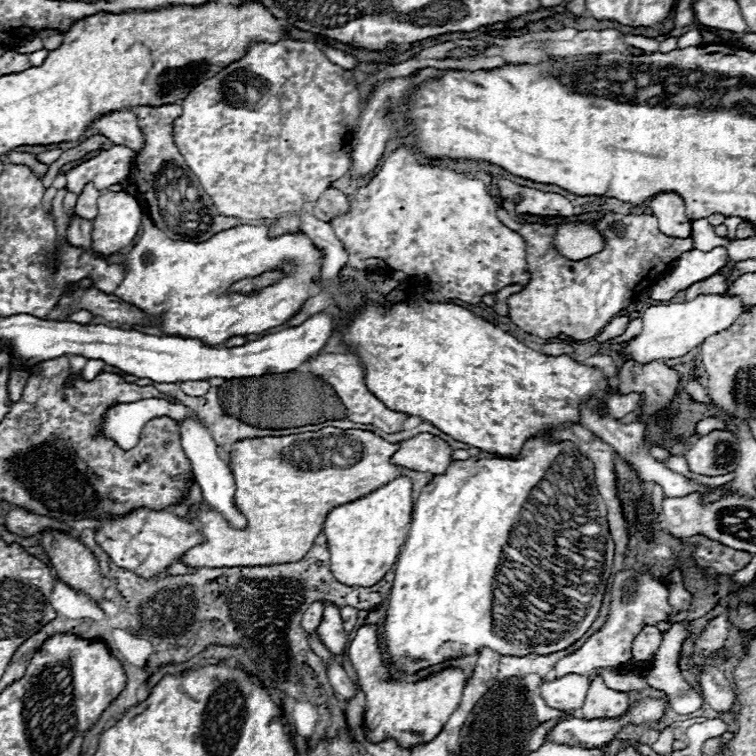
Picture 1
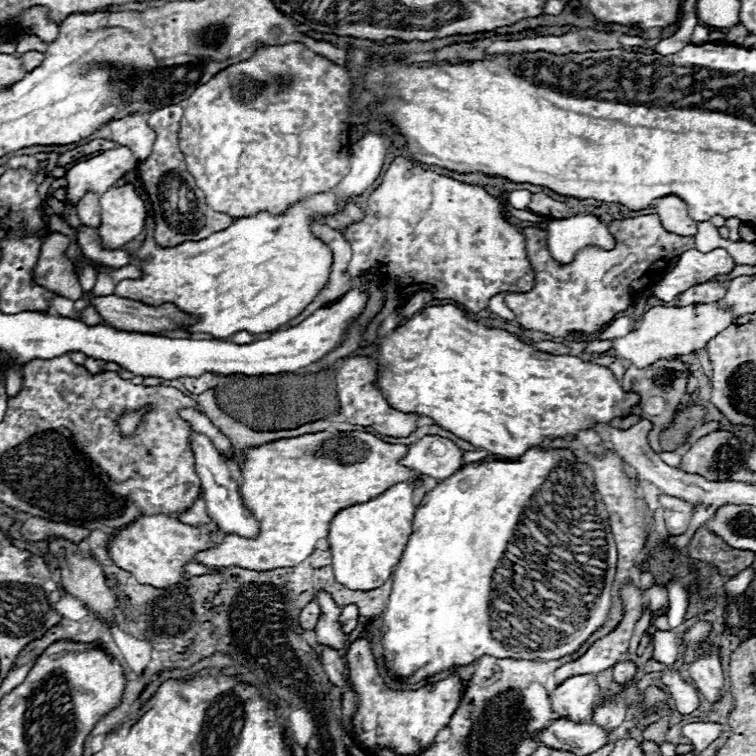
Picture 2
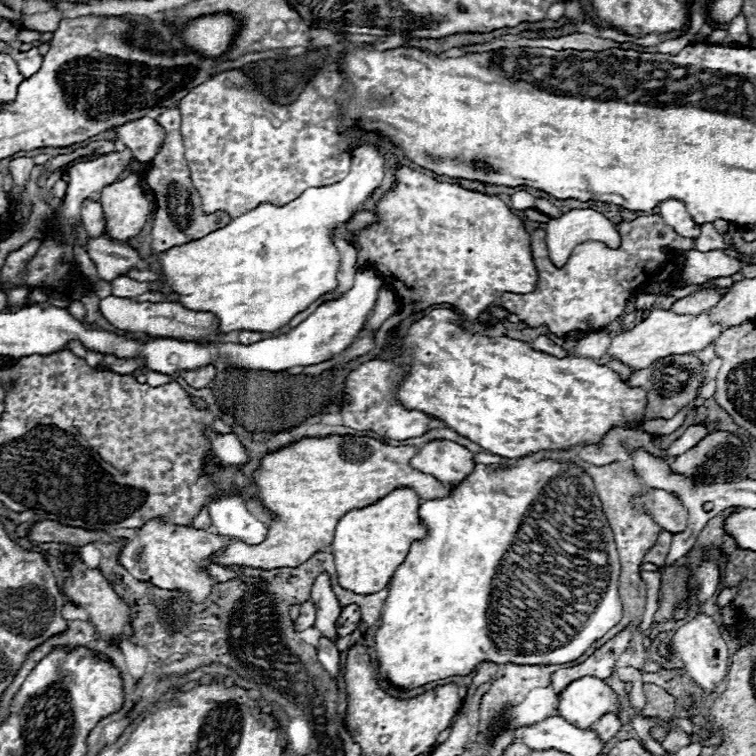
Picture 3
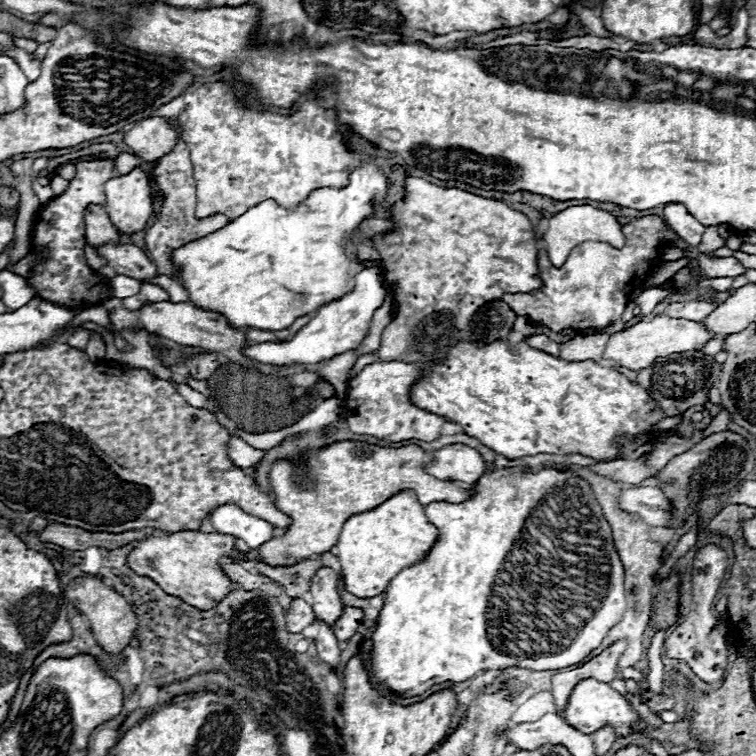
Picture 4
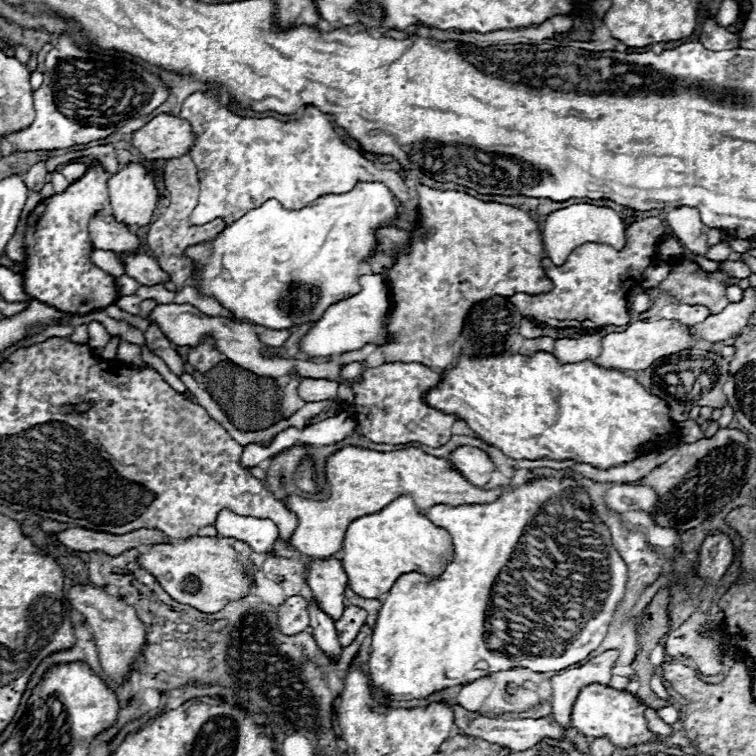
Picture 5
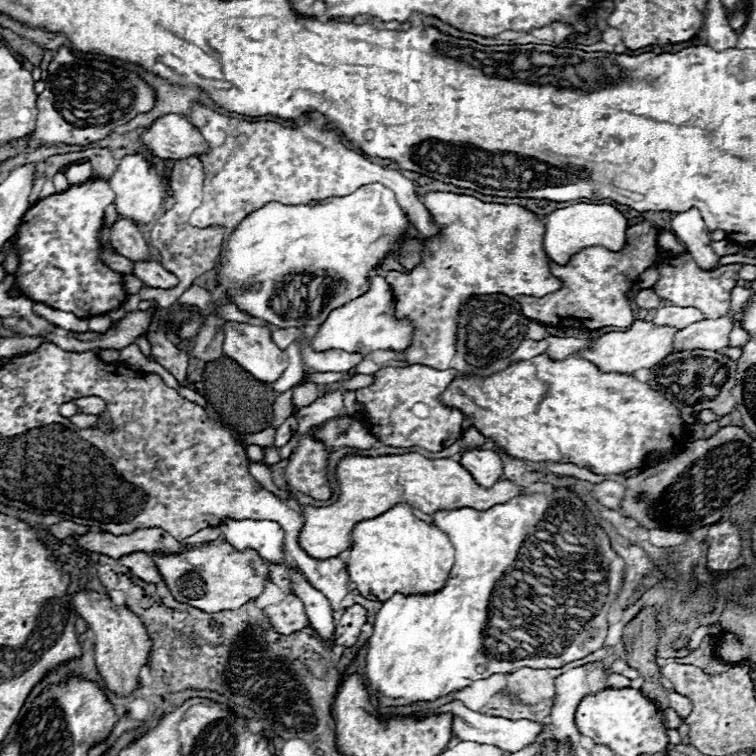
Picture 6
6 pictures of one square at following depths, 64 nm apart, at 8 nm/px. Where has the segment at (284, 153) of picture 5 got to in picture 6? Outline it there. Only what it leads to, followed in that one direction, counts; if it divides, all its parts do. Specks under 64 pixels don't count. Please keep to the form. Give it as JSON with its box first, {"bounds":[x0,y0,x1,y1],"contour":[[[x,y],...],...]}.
{"bounds":[186,106,440,240],"contour":[[[196,106],[190,116],[186,116],[204,136],[204,140],[210,146],[210,154],[200,156],[200,162],[204,164],[206,180],[204,180],[204,196],[202,206],[198,206],[192,216],[190,224],[196,228],[208,228],[208,226],[224,226],[228,230],[234,230],[250,212],[262,208],[268,202],[280,202],[286,206],[294,204],[308,204],[310,200],[322,200],[328,196],[346,196],[354,192],[356,188],[364,184],[386,184],[394,194],[414,228],[420,232],[422,240],[428,240],[436,234],[440,234],[438,224],[434,224],[432,214],[422,204],[416,192],[416,182],[404,178],[398,170],[388,170],[378,164],[372,164],[362,154],[348,150],[344,144],[338,142],[338,136],[334,130],[326,126],[326,118],[320,114],[310,114],[308,124],[300,128],[286,128],[278,122],[244,122],[238,118],[226,118],[214,110],[208,110],[204,106]]]}

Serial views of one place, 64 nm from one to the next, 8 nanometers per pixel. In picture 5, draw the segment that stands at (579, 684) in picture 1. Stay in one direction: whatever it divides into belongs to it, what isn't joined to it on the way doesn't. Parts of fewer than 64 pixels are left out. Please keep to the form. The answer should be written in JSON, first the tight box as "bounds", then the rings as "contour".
{"bounds":[572,684,658,748],"contour":[[[592,684],[580,690],[576,704],[572,708],[572,728],[576,728],[578,732],[582,732],[584,736],[608,736],[610,742],[616,748],[630,748],[630,746],[638,746],[638,744],[648,744],[648,742],[658,742],[658,736],[654,732],[648,730],[648,722],[646,722],[646,704],[642,704],[634,694],[626,692],[626,690],[614,690],[602,684]]]}

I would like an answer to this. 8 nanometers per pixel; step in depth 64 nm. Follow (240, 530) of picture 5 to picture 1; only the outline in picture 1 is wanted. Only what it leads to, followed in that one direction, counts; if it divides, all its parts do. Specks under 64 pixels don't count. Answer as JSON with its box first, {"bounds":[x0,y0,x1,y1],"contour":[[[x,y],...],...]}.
{"bounds":[180,420,248,528],"contour":[[[186,420],[186,422],[180,422],[180,434],[182,434],[182,448],[186,452],[186,456],[190,458],[192,462],[192,472],[194,472],[194,478],[198,482],[198,486],[202,488],[202,494],[204,494],[204,502],[214,508],[216,512],[220,512],[228,522],[230,526],[234,528],[246,528],[248,526],[248,520],[246,516],[236,508],[234,504],[234,494],[236,494],[236,482],[234,482],[234,476],[232,472],[228,470],[226,462],[218,456],[218,444],[214,442],[214,438],[210,436],[208,428],[202,424],[202,422],[192,422],[192,420]]]}

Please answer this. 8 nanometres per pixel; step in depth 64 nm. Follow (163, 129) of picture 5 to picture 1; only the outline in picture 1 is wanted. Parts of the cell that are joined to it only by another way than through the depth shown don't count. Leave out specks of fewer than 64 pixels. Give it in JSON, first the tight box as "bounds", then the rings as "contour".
{"bounds":[92,110,144,154],"contour":[[[122,110],[122,112],[106,114],[100,120],[96,120],[92,124],[92,128],[100,130],[114,144],[128,146],[136,154],[144,148],[144,134],[140,130],[140,124],[138,124],[138,118],[134,112]]]}

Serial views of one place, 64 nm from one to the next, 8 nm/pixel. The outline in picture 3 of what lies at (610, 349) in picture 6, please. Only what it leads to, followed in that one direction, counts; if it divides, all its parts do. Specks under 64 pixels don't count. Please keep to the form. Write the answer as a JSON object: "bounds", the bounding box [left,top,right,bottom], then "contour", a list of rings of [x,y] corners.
{"bounds":[606,310,722,370],"contour":[[[650,310],[648,318],[636,324],[632,330],[626,330],[612,338],[606,356],[620,360],[632,370],[642,370],[650,366],[658,358],[666,358],[672,354],[688,354],[688,352],[700,352],[710,342],[714,342],[722,332],[722,326],[714,326],[708,318],[708,312],[700,316],[678,316],[670,310]]]}

